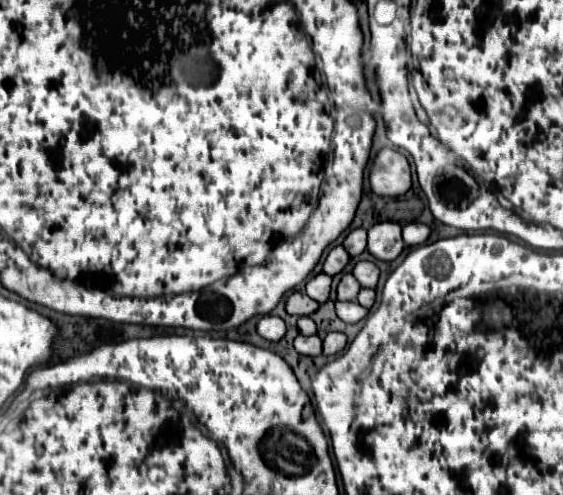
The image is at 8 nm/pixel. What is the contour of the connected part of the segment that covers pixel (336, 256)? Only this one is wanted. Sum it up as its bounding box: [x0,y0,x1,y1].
[322,245,350,277]

